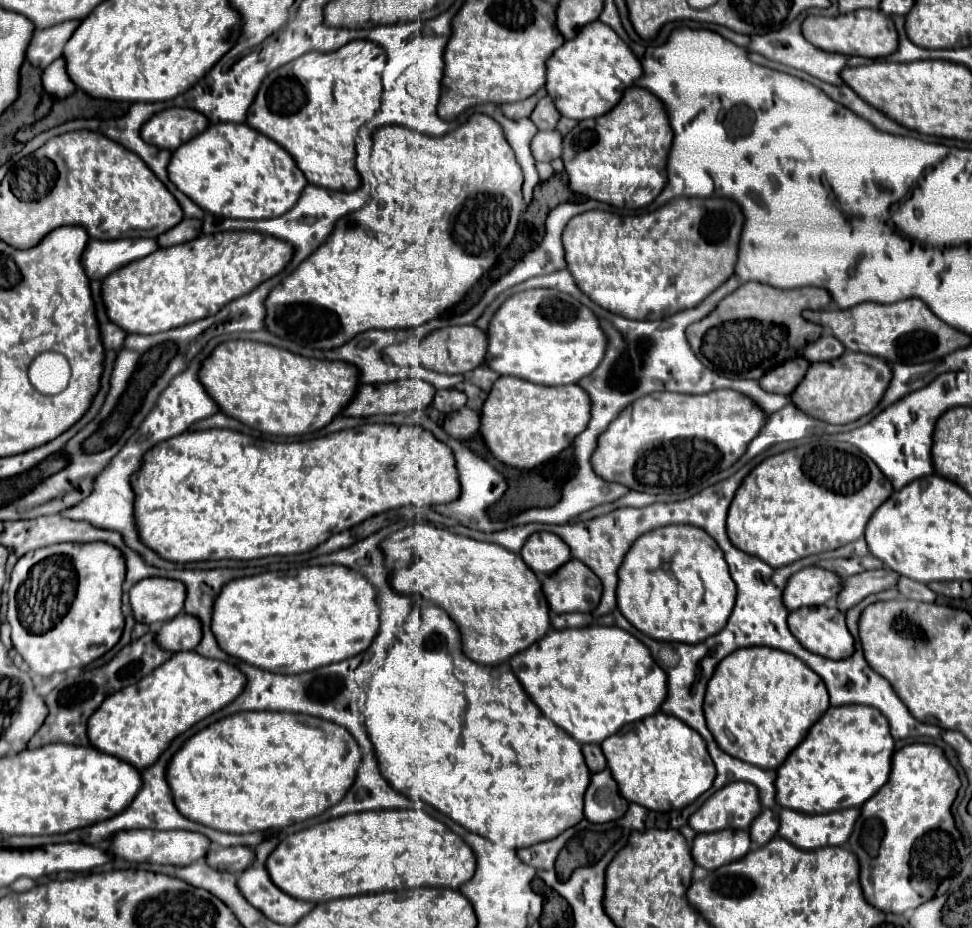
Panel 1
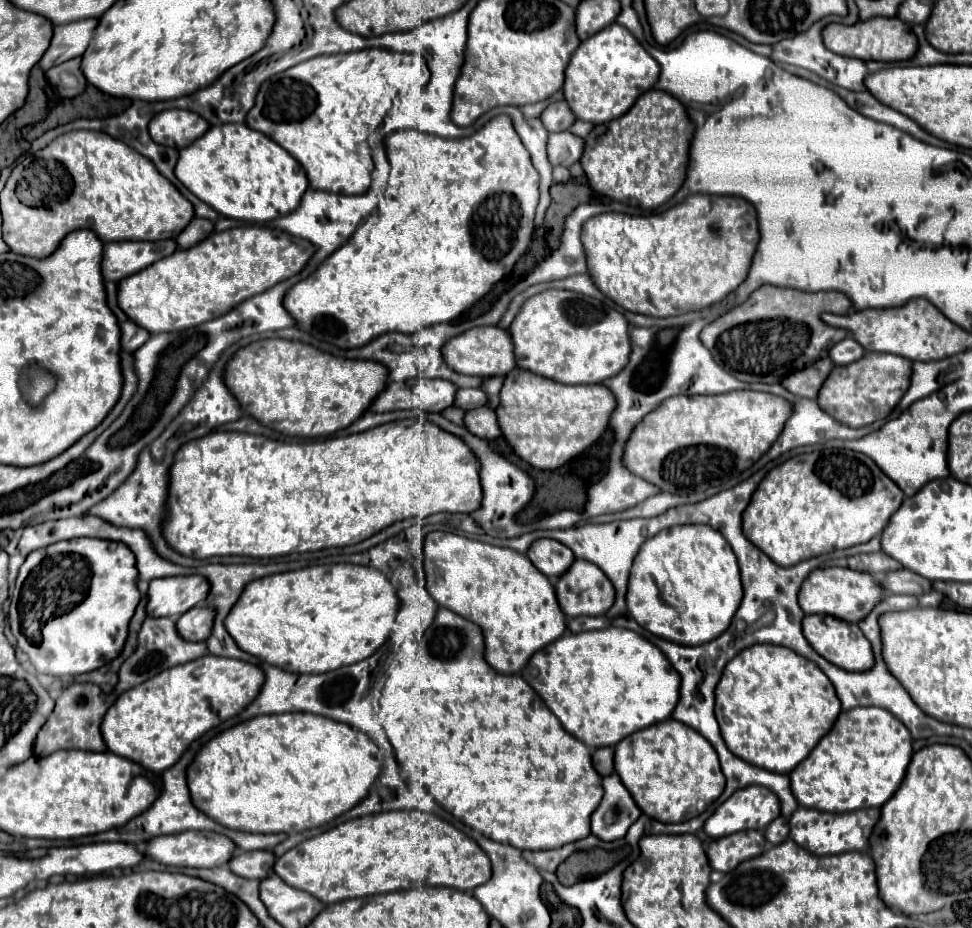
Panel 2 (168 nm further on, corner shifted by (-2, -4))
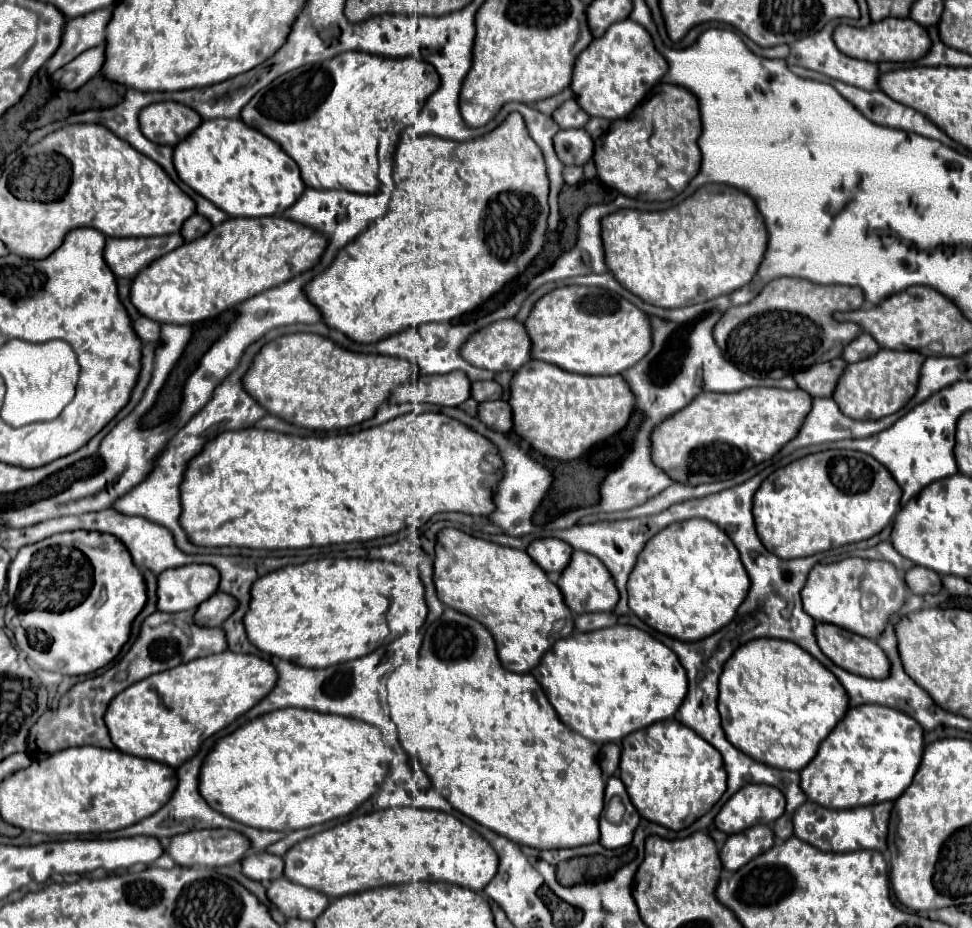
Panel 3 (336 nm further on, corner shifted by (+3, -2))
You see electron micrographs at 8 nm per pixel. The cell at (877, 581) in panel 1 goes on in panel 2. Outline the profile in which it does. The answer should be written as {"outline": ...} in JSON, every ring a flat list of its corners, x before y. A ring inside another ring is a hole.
{"outline":[[898,569,892,573,886,573,886,577,880,581,884,591,896,593,896,595,922,595,932,589,930,581,908,571,908,569]]}

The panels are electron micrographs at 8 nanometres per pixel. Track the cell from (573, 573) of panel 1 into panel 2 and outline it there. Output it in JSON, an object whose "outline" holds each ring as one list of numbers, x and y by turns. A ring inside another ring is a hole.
{"outline":[[578,559,558,579,556,597,568,617,604,615,614,603,614,587,594,563]]}

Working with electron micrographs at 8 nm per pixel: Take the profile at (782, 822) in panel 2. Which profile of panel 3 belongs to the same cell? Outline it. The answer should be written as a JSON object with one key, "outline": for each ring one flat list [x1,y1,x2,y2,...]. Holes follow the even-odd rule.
{"outline":[[781,815,775,825,773,825,773,831,775,831,775,837,785,841,793,835,793,823,791,823,791,817,789,815]]}

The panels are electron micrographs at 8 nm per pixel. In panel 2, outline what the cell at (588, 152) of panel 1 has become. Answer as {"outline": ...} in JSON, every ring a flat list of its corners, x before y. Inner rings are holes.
{"outline":[[650,89,622,117,596,125,588,133,580,163,592,191,614,201,630,201,642,209,654,209,680,189,686,177,690,137,692,123,684,105,664,91]]}

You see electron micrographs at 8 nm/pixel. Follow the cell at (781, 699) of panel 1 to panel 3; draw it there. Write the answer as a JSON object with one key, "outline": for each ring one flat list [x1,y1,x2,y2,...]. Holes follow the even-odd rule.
{"outline":[[755,639,741,645,719,679,719,713,727,739,775,769,801,771,847,709,849,695,839,679,793,641]]}

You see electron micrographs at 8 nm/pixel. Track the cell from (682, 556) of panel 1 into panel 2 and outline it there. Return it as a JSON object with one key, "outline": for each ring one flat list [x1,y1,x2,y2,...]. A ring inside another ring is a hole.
{"outline":[[678,525,648,539,632,565,626,605,636,623,666,641,680,645,702,645,724,633,742,601,742,583,736,555,728,541,708,525]]}

